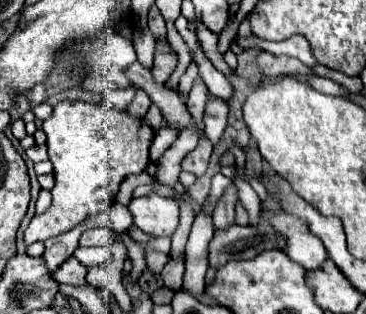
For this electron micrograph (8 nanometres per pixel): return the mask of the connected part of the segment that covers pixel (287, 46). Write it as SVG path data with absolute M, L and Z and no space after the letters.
M251 35L245 39L236 36L234 40L244 49L257 47L259 50L265 50L277 56L289 55L289 57L295 57L305 65L315 65L313 55L309 53L309 43L305 41L305 37L293 37L293 39L285 39L281 42L270 42Z

